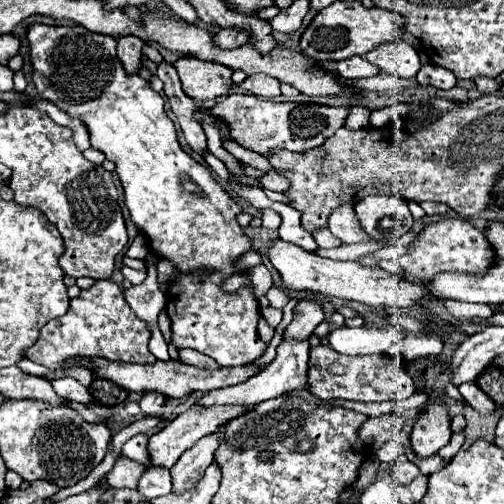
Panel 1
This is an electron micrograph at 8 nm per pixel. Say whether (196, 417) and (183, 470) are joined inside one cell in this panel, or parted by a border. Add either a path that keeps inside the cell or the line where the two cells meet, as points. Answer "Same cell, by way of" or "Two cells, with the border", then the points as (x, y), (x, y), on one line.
Two cells, with the border (170, 470), (184, 451), (195, 445), (204, 435), (209, 435), (219, 430)

